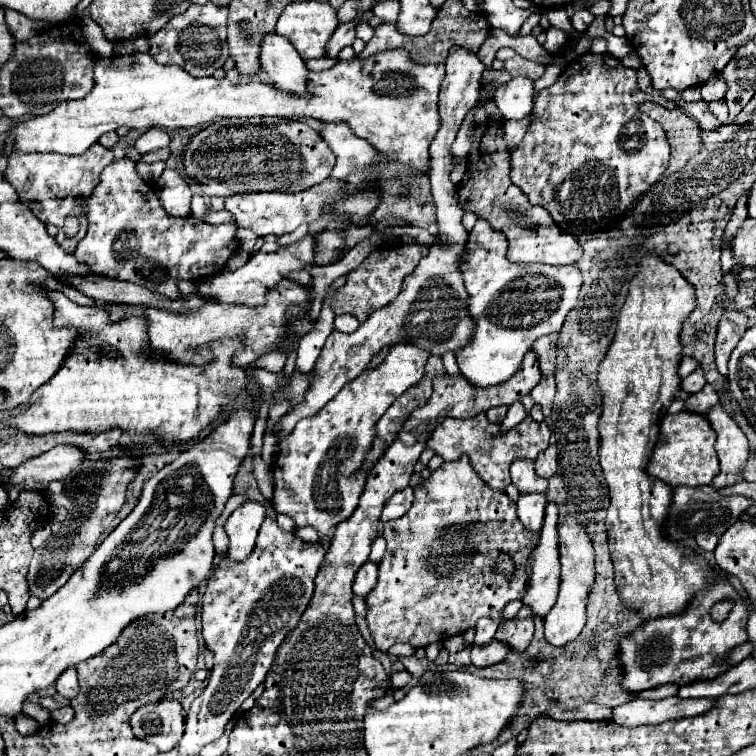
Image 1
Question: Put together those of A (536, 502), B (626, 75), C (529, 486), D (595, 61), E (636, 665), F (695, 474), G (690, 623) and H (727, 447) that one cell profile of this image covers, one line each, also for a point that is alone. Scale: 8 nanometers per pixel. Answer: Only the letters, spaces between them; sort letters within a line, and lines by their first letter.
A
B D
C
E G
F
H

